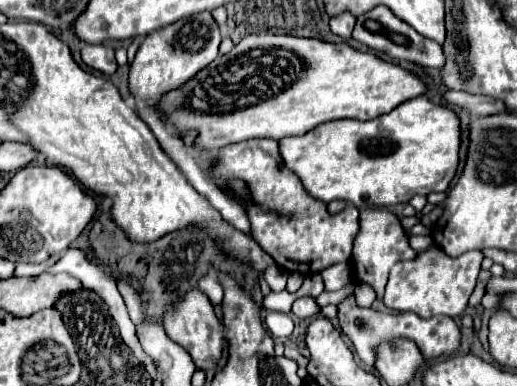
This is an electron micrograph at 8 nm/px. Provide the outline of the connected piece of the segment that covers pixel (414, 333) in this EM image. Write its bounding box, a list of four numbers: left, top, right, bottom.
[337,294,461,366]

